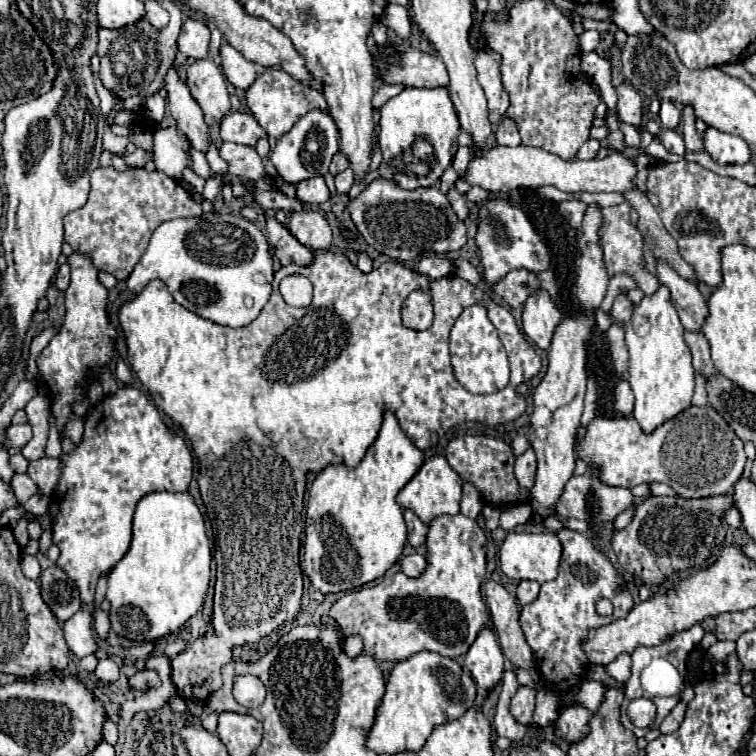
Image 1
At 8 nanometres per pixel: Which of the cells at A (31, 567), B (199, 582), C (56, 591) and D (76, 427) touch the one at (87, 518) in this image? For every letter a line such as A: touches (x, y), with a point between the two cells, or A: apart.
A: apart
B: touches (132, 522)
C: touches (71, 580)
D: touches (82, 435)

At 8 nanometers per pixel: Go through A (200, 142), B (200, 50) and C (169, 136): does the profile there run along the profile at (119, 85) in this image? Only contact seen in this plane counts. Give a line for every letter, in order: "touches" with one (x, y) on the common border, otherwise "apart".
A: touches (164, 80)
B: touches (178, 34)
C: apart

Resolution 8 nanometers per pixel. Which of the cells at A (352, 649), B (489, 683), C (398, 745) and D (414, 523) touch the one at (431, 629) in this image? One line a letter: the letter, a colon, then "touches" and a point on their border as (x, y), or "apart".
A: touches (359, 636)
B: touches (472, 642)
C: touches (431, 652)
D: touches (426, 534)

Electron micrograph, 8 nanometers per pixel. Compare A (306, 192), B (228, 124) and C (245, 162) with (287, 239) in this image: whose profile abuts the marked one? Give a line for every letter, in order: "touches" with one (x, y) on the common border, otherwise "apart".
A: apart
B: apart
C: apart

